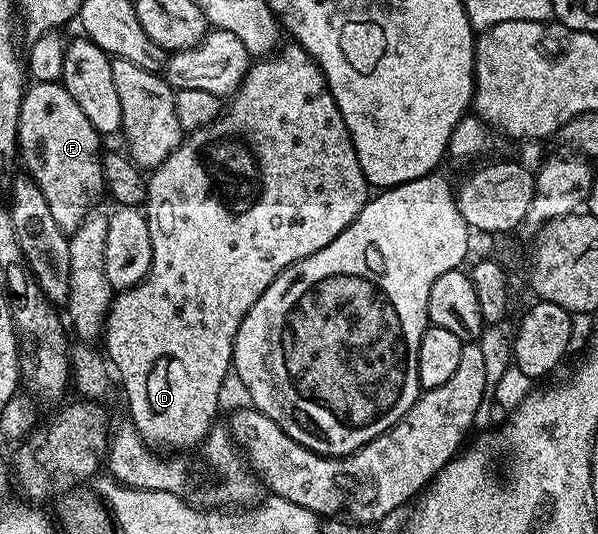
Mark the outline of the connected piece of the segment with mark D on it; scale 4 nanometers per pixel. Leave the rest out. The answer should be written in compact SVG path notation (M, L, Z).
M294 42L288 45L287 49L282 49L283 56L256 59L244 74L243 83L226 101L225 107L219 113L219 119L201 126L183 138L177 148L150 173L146 181L145 215L149 226L149 242L153 242L153 262L149 266L149 274L145 274L140 284L118 293L112 299L111 309L107 311L107 323L103 325L101 333L101 344L110 367L119 371L127 404L131 407L130 423L134 424L148 445L159 450L190 450L207 438L208 432L216 423L215 415L219 412L223 379L227 372L229 376L233 368L235 335L241 322L249 314L253 302L257 302L257 298L261 298L261 294L265 294L268 286L289 266L329 246L329 242L333 242L337 234L344 232L355 221L369 199L369 185L361 170L357 150L353 146L341 110L337 110L337 102L327 89L323 71L302 46Z

